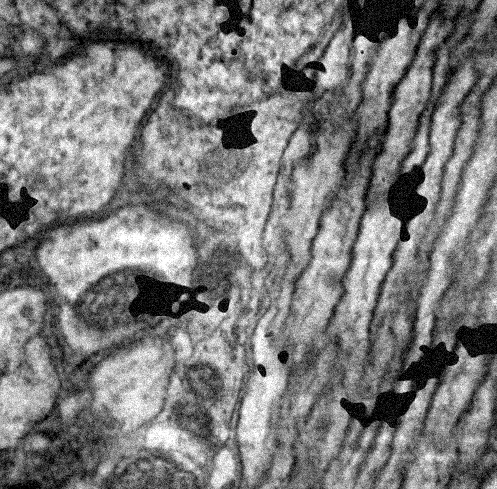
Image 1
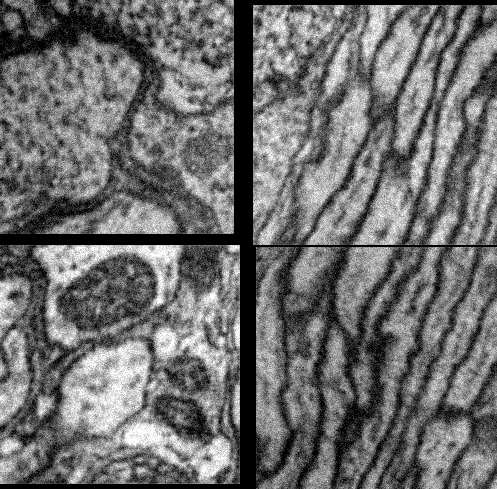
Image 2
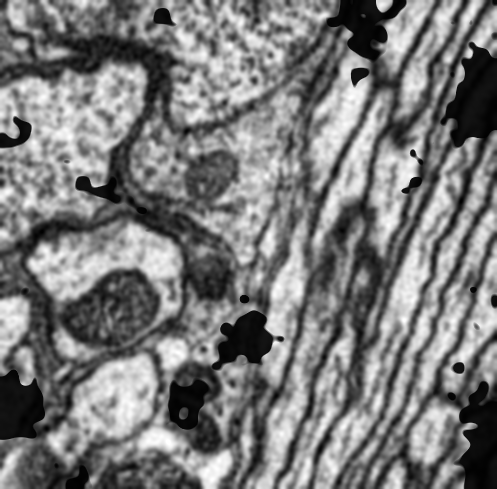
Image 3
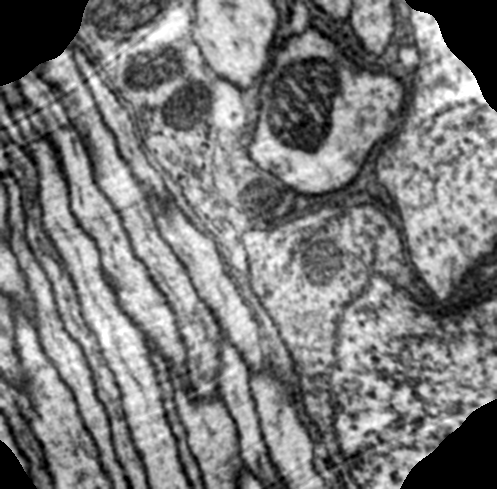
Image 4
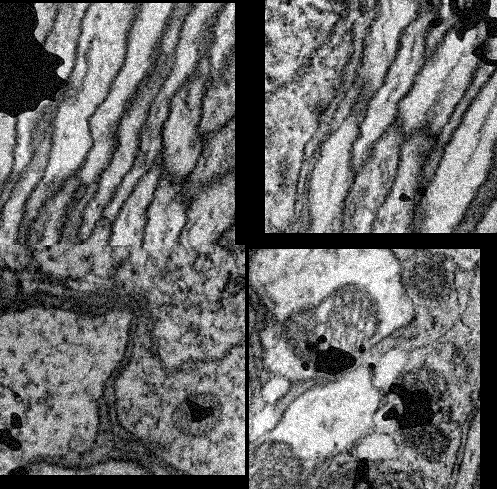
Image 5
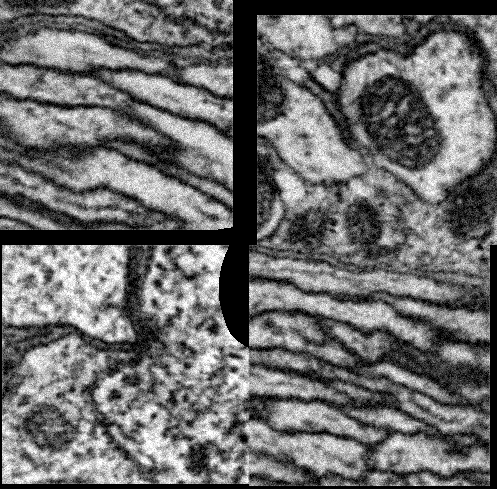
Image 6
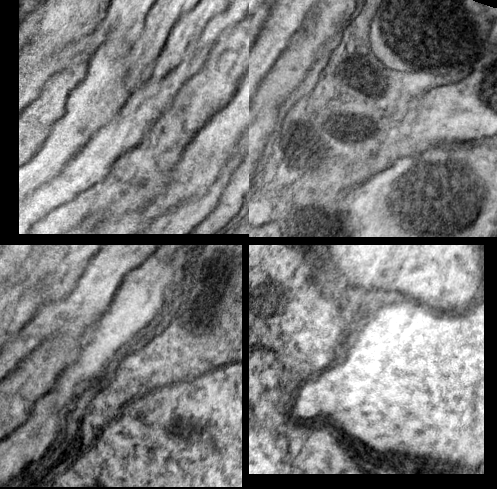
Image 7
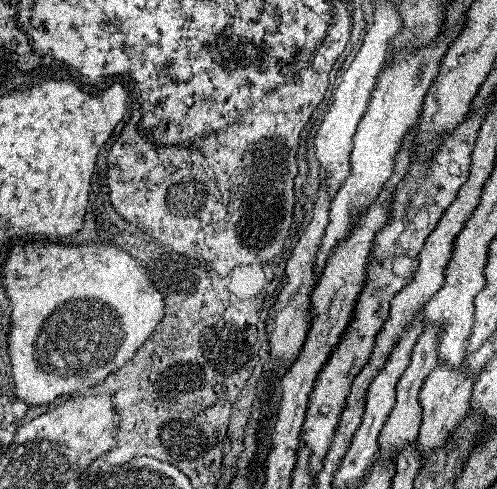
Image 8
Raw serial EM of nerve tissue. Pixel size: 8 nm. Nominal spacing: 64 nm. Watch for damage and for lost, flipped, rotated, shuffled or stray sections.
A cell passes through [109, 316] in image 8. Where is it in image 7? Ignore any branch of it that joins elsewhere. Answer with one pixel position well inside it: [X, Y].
[431, 225]

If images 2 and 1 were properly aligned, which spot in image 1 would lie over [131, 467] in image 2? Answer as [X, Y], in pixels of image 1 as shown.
[151, 469]

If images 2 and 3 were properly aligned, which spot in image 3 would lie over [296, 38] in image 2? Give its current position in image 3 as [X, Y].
[284, 38]

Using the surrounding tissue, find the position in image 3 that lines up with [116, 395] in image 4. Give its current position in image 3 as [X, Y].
[447, 239]

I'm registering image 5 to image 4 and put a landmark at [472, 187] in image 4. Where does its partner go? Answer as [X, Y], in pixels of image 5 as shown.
[33, 356]

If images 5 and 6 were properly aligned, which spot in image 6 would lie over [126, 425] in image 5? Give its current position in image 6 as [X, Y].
[33, 359]

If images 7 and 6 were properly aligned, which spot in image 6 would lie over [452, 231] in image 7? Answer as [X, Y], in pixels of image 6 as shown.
[414, 90]

